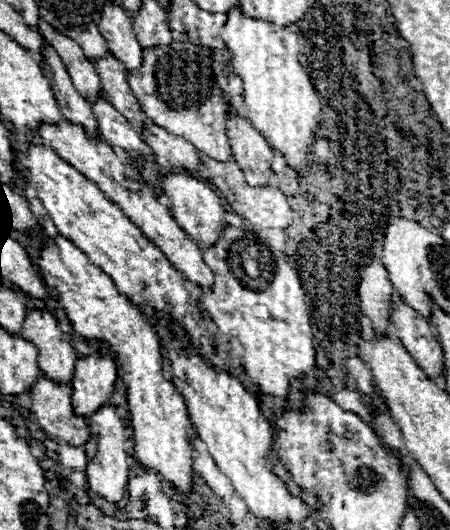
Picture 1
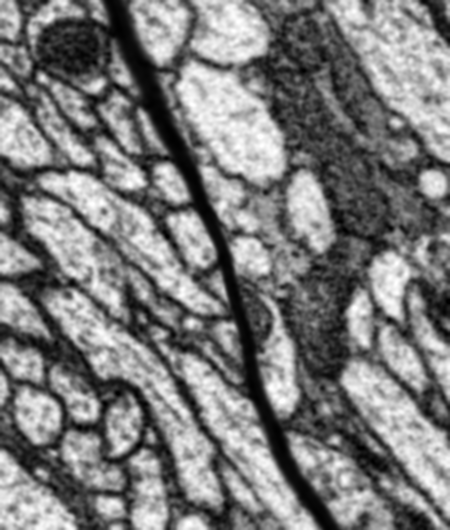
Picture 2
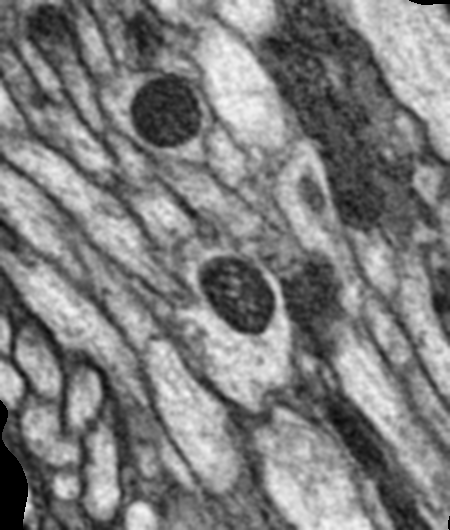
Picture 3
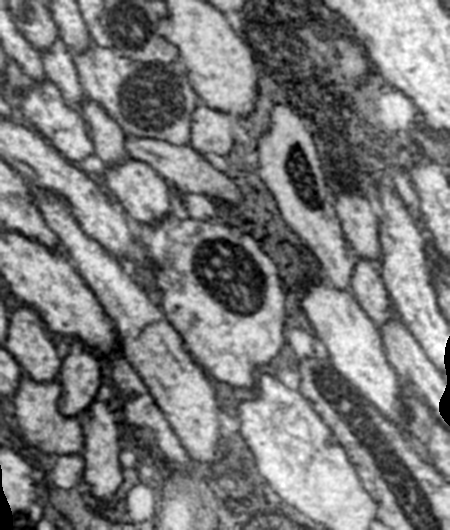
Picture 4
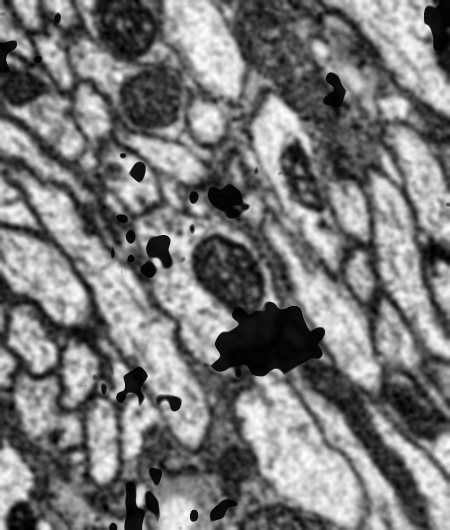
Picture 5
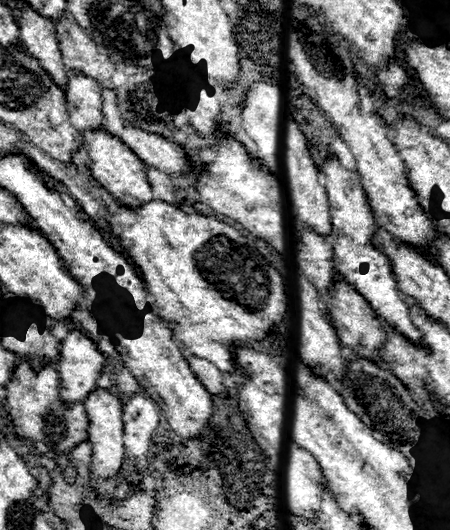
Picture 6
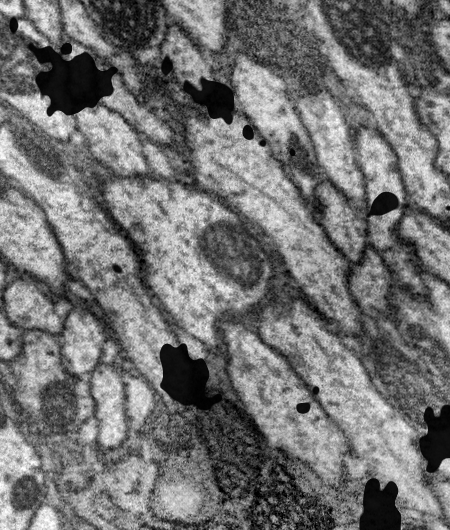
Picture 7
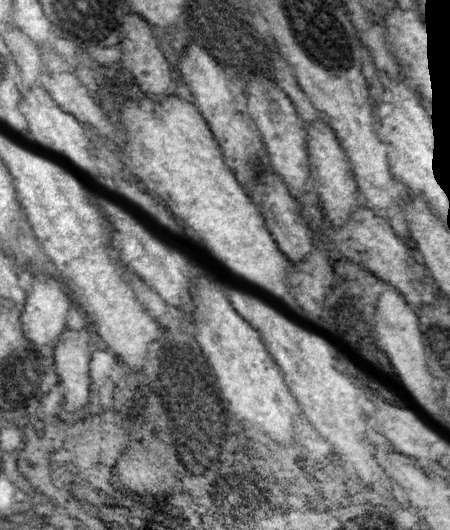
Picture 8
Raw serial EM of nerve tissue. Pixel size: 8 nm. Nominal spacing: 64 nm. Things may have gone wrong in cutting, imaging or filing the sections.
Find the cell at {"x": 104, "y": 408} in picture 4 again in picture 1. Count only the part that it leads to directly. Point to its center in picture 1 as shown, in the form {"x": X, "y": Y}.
{"x": 107, "y": 472}

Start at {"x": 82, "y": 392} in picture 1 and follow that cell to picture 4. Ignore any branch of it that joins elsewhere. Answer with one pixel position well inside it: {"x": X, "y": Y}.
{"x": 80, "y": 374}

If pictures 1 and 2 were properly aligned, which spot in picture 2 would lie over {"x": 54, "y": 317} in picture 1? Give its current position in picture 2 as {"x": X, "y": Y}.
{"x": 78, "y": 373}

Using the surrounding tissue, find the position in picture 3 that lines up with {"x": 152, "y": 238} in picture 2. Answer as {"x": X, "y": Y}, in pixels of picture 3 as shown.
{"x": 125, "y": 223}

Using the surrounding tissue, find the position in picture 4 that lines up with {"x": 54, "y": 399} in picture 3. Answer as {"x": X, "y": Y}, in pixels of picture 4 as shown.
{"x": 51, "y": 388}

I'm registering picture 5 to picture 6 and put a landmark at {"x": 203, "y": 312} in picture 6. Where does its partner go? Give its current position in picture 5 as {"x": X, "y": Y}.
{"x": 198, "y": 311}

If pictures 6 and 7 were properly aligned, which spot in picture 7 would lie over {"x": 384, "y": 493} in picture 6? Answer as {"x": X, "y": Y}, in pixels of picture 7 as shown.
{"x": 417, "y": 477}

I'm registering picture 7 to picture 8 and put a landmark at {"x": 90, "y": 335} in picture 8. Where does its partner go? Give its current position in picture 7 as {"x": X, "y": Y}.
{"x": 124, "y": 361}

